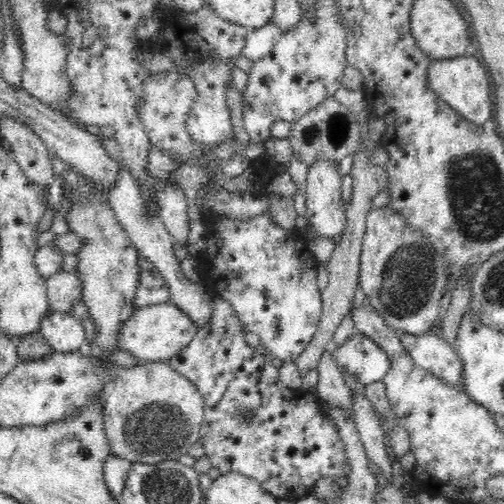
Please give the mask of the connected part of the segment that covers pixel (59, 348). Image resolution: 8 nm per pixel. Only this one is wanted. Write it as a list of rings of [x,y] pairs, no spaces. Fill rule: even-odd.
[[[50,311],[40,322],[39,332],[54,351],[68,353],[79,351],[86,340],[80,320],[64,312]]]

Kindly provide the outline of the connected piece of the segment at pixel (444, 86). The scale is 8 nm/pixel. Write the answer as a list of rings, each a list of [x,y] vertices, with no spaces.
[[[462,55],[451,59],[432,60],[426,72],[430,90],[450,108],[470,122],[483,125],[492,116],[492,96],[490,96],[490,76],[474,56]]]

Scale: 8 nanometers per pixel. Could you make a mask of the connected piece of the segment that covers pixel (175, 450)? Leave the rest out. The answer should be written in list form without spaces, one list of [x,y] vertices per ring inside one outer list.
[[[167,361],[141,363],[135,367],[127,369],[121,368],[118,376],[104,388],[101,401],[102,407],[104,407],[104,410],[102,410],[102,413],[104,413],[103,429],[105,430],[111,453],[118,456],[118,458],[124,458],[124,460],[129,460],[132,463],[144,463],[149,465],[161,463],[162,461],[178,461],[180,456],[188,454],[189,447],[193,441],[200,437],[199,432],[204,420],[205,400],[198,392],[196,385],[185,376],[182,376],[177,370],[174,370]]]

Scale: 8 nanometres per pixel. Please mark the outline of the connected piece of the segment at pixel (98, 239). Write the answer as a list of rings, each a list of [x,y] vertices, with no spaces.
[[[71,164],[61,176],[65,179],[64,193],[68,191],[74,201],[72,210],[66,216],[68,230],[76,233],[84,241],[84,246],[76,255],[79,258],[77,270],[81,273],[83,281],[82,300],[88,307],[90,319],[96,324],[98,331],[97,337],[91,342],[91,355],[96,359],[96,363],[117,368],[110,356],[116,352],[120,353],[118,336],[121,326],[136,312],[134,296],[141,270],[138,265],[140,254],[116,220],[106,195],[97,192],[95,186],[91,186],[90,179],[77,172]]]

